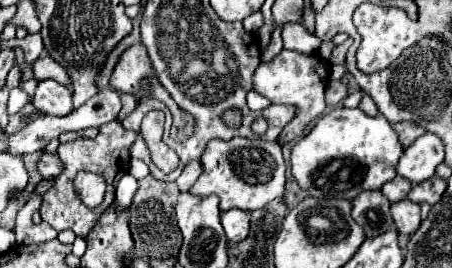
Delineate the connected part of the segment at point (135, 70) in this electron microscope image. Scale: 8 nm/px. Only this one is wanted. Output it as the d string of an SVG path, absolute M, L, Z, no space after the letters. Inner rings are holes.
M135 44L123 52L119 64L115 66L115 72L111 78L111 88L115 88L121 94L139 96L143 80L149 82L149 94L155 96L157 100L161 100L163 104L167 104L167 108L173 112L175 126L181 130L181 134L189 136L191 132L195 132L195 118L191 114L187 116L187 112L183 112L175 104L175 100L171 100L169 92L159 84L159 80L155 80L155 70L151 68L147 50L143 48L143 44ZM183 118L185 118L185 124L179 124Z

